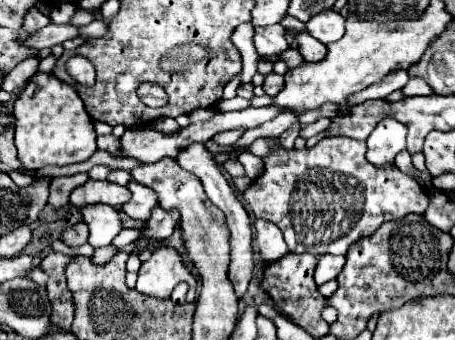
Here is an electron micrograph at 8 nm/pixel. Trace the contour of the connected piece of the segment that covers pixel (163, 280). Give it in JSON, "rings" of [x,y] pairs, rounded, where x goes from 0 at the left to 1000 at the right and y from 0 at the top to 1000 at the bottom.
{"rings":[[[356,721],[334,738],[330,762],[312,768],[312,785],[303,797],[299,856],[360,879],[360,874],[374,874],[378,850],[400,826],[418,838],[413,885],[426,885],[431,815],[409,791],[400,750],[382,726]]]}

